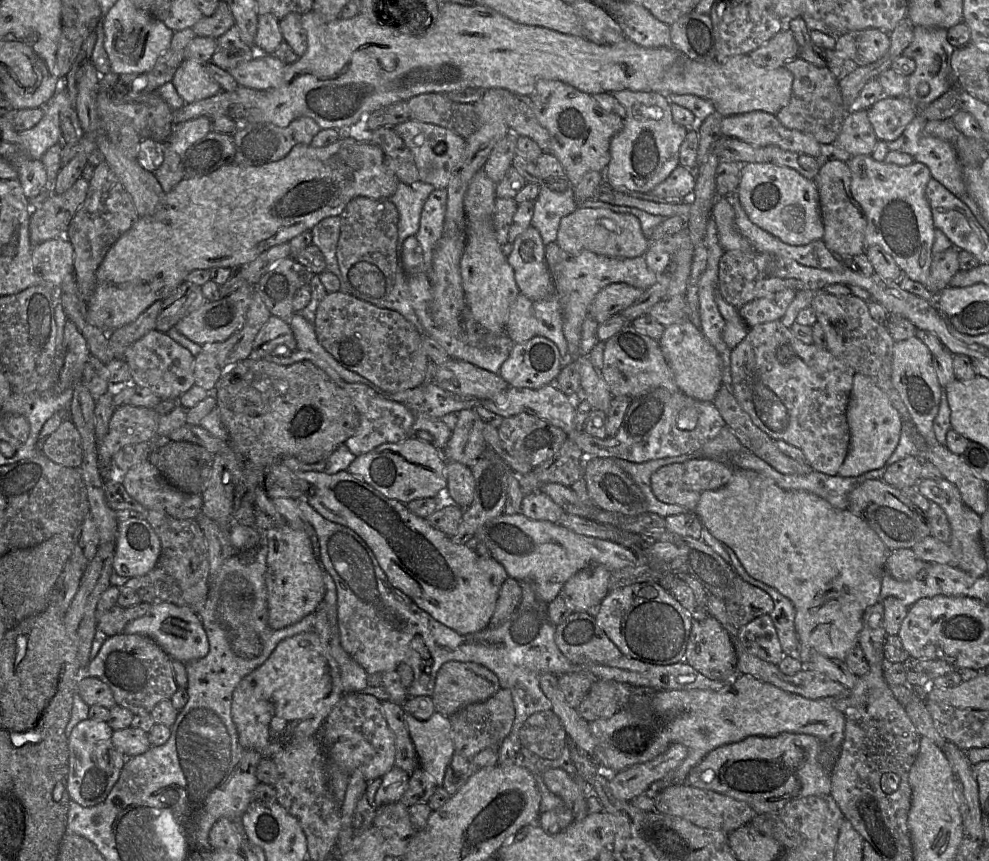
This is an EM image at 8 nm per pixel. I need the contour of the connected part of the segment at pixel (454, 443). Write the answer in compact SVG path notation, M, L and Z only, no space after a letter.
M463 409L457 415L457 424L442 455L446 461L456 461L471 467L489 448L483 436L485 422L471 409Z

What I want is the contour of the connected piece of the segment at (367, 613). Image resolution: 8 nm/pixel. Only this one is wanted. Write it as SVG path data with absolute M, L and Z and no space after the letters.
M294 498L298 508L312 526L319 544L318 562L323 571L329 574L336 585L338 616L337 624L340 642L343 649L370 673L395 671L400 663L405 663L413 671L413 683L406 689L407 697L428 696L431 698L435 686L436 675L441 666L449 661L472 662L492 671L498 678L500 687L511 692L515 709L515 727L511 738L520 765L528 769L537 781L536 769L524 759L519 750L519 730L525 720L536 712L551 710L551 701L540 688L539 678L543 673L556 676L575 672L579 666L572 664L559 650L555 642L556 626L548 617L548 604L540 599L531 581L518 581L522 589L522 598L511 616L496 628L485 628L471 634L459 634L436 621L428 613L421 610L407 595L393 587L380 567L374 553L367 543L352 529L324 518L305 498Z

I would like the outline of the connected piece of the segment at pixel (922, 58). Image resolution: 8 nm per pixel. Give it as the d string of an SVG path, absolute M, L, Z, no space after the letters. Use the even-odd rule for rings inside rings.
M914 26L912 41L902 54L914 59L916 63L914 72L907 76L908 90L906 96L914 101L920 109L926 107L952 88L950 58L954 50L955 47L947 40L947 29ZM922 81L927 82L930 87L926 96L920 96L918 93L918 85Z

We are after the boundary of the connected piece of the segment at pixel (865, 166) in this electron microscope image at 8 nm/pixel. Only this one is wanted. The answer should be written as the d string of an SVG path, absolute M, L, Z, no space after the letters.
M871 155L852 156L847 164L851 171L851 193L867 221L865 249L871 246L882 248L893 257L903 276L927 288L930 285L936 230L932 209L926 198L926 187L932 179L929 168L916 161L905 166L876 161Z

